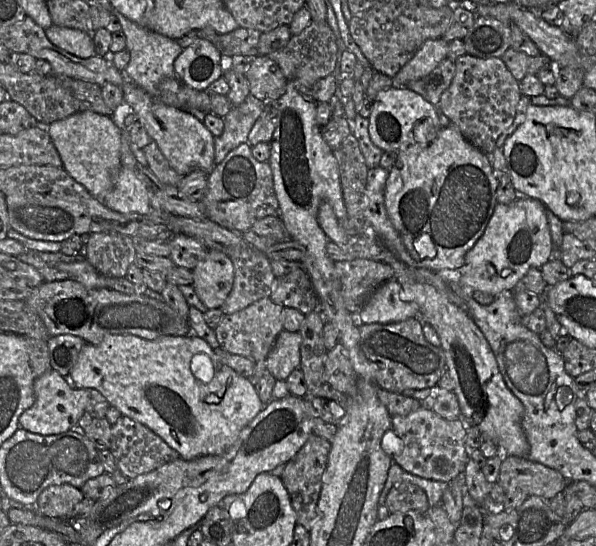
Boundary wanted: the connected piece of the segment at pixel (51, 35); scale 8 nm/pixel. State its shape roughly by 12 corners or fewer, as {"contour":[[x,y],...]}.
{"contour":[[52,24],[45,35],[77,57],[96,55],[85,31]]}

